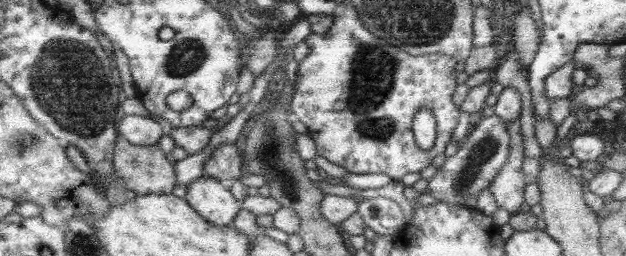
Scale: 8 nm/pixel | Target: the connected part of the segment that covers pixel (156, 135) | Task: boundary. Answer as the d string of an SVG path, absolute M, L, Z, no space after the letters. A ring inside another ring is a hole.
M124 115L119 122L118 132L134 145L149 146L162 140L164 129L155 119L142 115Z

